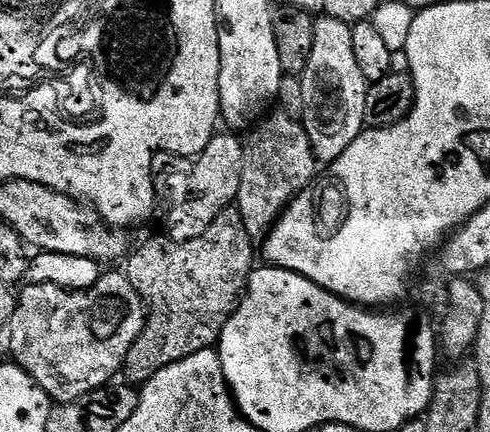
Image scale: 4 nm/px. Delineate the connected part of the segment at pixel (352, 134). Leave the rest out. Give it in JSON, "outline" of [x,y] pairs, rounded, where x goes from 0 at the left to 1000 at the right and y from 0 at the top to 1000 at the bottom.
{"outline":[[[645,39],[639,120],[631,120],[631,148],[622,148],[622,167],[614,174],[614,280],[653,377],[686,375],[696,352],[704,352],[704,343],[741,308],[749,292],[745,222],[751,197],[720,123],[716,60],[686,42]]]}

